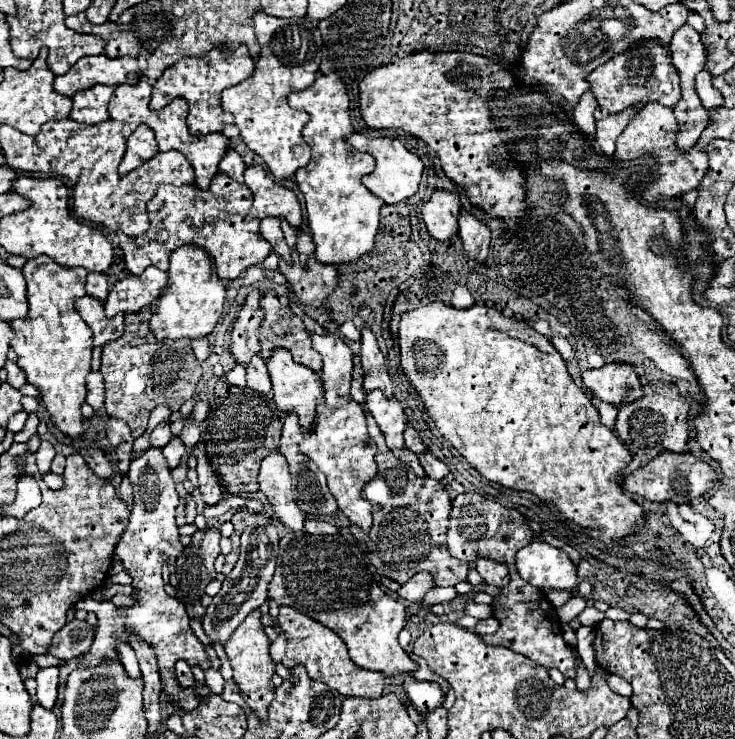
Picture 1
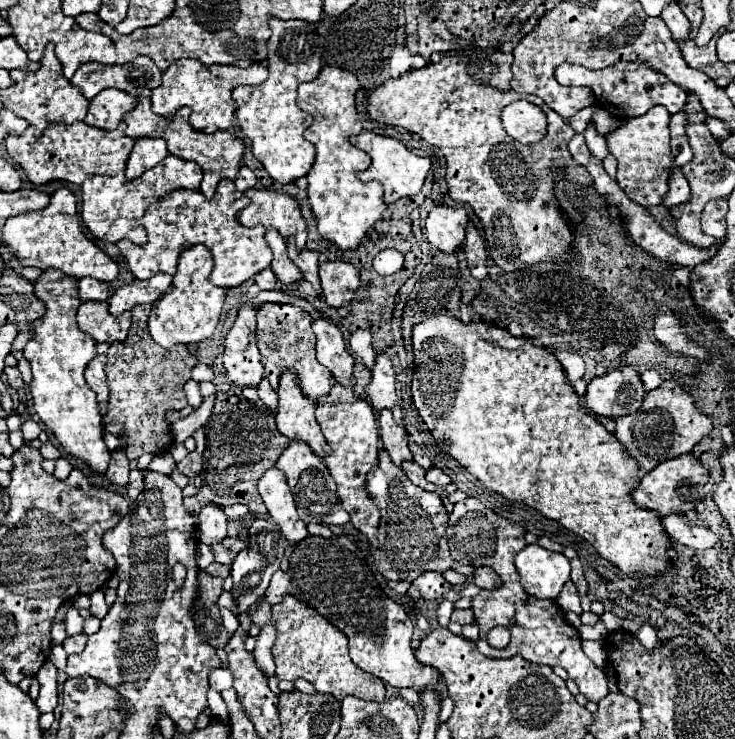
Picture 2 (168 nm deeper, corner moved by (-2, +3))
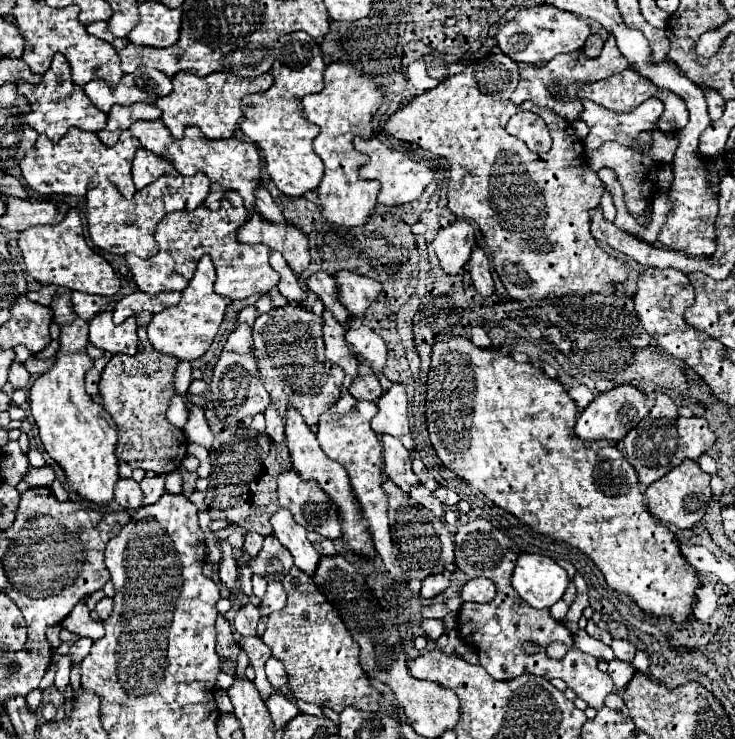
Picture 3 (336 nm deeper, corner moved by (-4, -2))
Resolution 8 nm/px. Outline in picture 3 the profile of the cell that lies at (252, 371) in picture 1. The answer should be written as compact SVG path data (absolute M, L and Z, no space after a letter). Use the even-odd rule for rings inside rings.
M270 404L264 412L264 418L266 418L266 434L270 436L270 440L274 440L274 444L284 444L284 422L282 418L278 416L274 404Z

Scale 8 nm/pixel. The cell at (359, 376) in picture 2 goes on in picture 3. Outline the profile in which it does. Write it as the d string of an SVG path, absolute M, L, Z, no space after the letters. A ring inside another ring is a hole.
M362 364L358 368L358 376L352 380L352 384L348 386L348 392L356 398L356 400L370 400L376 402L382 396L382 388L378 382L378 376L372 372L370 366Z

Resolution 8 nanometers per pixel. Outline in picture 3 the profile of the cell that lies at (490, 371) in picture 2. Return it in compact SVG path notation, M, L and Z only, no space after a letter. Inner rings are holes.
M456 336L452 340L448 340L448 342L436 342L434 348L432 348L432 368L430 368L430 376L428 376L428 394L426 394L426 418L428 418L430 440L432 440L432 446L434 446L436 454L440 456L442 464L446 468L450 468L458 478L462 478L468 484L472 484L474 488L478 488L488 500L492 500L496 506L500 506L502 510L506 510L512 516L516 516L522 524L538 530L540 534L552 536L554 540L568 542L574 548L578 548L580 552L584 552L600 568L600 572L606 578L606 584L612 590L630 596L644 614L654 616L654 618L666 618L666 616L670 616L678 624L678 628L682 628L682 624L692 616L692 610L694 610L694 604L696 604L696 590L700 588L698 572L682 556L680 542L676 540L676 536L666 526L662 526L660 520L656 520L648 512L648 508L644 504L644 496L640 492L640 482L636 478L634 468L628 464L628 460L614 446L610 446L606 440L584 442L584 440L580 440L580 438L574 436L576 404L568 396L568 392L564 390L564 386L558 380L546 378L540 368L534 368L528 362L516 364L510 356L502 354L496 348L482 350L482 348L474 346L468 338Z

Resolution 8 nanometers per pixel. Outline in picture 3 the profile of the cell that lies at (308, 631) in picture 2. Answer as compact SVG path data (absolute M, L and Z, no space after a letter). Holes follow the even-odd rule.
M296 566L284 576L282 584L288 594L288 604L280 612L270 614L262 640L272 648L272 656L284 662L294 696L298 700L312 702L320 708L332 708L338 714L346 706L354 706L366 712L376 712L378 702L380 702L380 692L368 682L366 672L362 670L360 660L358 660L360 646L352 640L352 634L348 632L348 626L344 624L344 620L340 620L340 614L336 612L336 608L328 604L328 598L324 596L324 592L316 588L316 584L312 584L310 576L304 576L304 572L300 572Z

